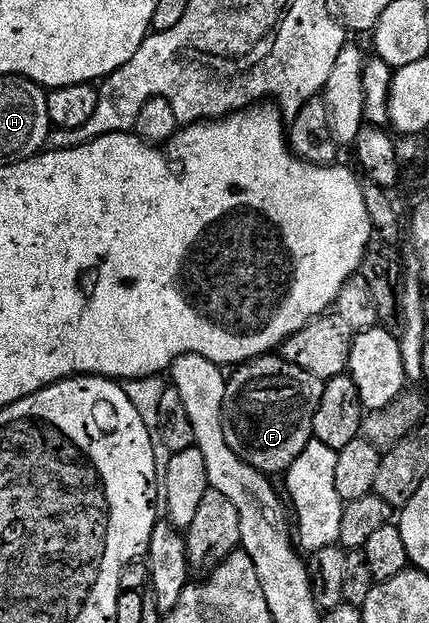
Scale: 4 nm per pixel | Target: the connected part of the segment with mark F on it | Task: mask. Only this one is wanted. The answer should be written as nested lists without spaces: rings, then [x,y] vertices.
[[[280,354],[259,356],[256,360],[240,365],[233,376],[227,380],[225,397],[221,403],[223,434],[227,438],[227,446],[231,446],[231,450],[235,450],[237,457],[255,470],[266,474],[288,473],[295,458],[303,454],[303,450],[313,439],[315,410],[319,410],[324,389],[323,381],[315,378],[315,374],[307,374],[307,370],[287,362]]]

